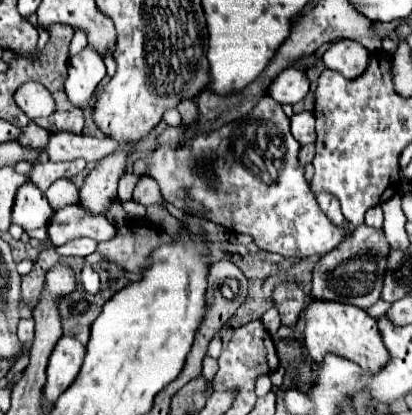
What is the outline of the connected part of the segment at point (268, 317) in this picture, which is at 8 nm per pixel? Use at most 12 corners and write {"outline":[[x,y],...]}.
{"outline":[[275,307],[268,309],[261,321],[270,335],[281,325],[280,315]]}

